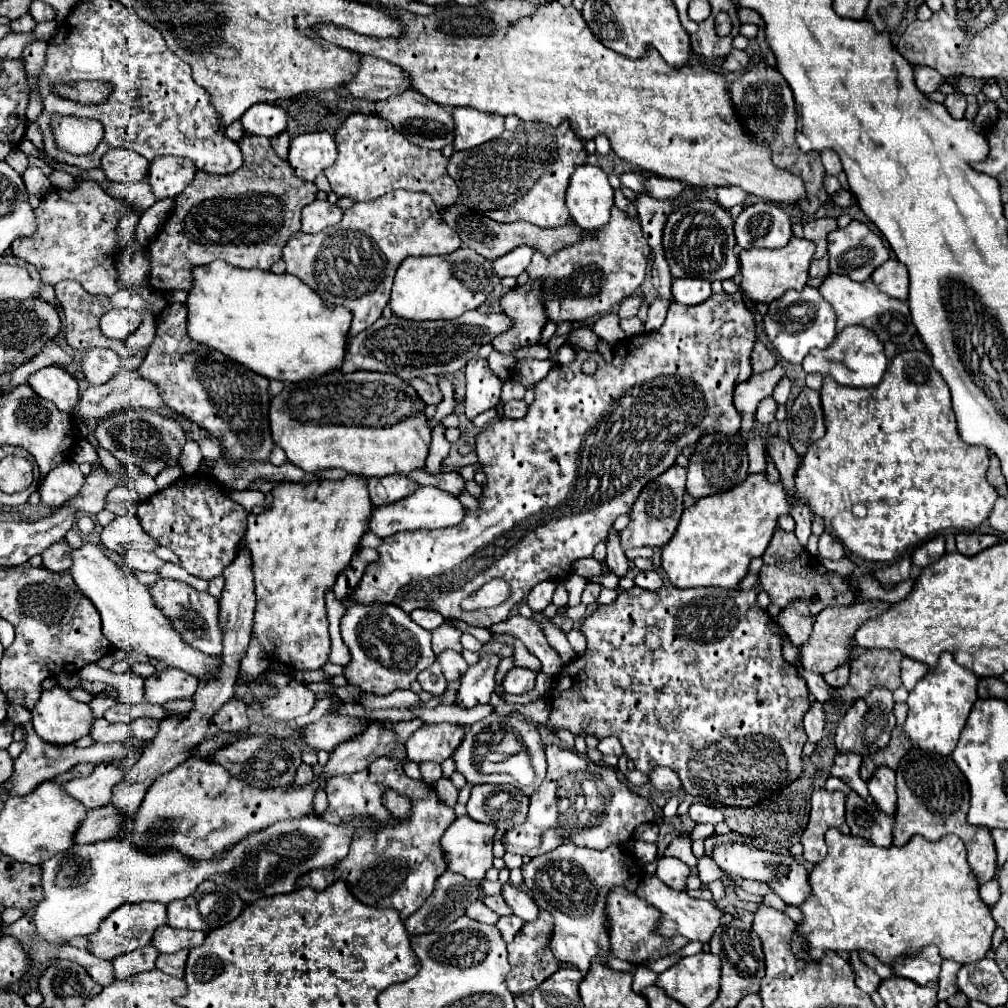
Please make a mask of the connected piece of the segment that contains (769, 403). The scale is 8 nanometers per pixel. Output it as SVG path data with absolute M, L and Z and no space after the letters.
M768 396L766 400L762 400L762 404L758 404L756 420L760 424L770 424L774 420L774 412L776 412L776 402L774 402L772 396Z

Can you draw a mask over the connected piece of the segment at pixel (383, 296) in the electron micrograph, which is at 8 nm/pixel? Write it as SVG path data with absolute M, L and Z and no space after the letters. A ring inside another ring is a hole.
M390 192L386 196L380 196L374 202L356 202L352 208L344 210L344 218L324 228L318 234L306 234L298 232L298 236L290 238L290 244L284 248L282 260L286 262L286 272L300 278L304 284L308 284L324 302L332 306L342 306L352 312L352 324L346 334L346 340L350 342L354 336L358 336L362 330L372 326L384 306L390 300L390 288L394 272L398 270L400 262L408 256L426 256L426 254L450 254L458 250L460 238L454 230L448 228L448 224L442 220L436 204L426 196L424 192Z

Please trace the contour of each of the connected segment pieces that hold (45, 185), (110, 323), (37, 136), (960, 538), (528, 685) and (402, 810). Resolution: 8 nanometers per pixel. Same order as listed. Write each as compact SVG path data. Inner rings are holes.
M30 166L24 174L22 174L22 180L24 180L24 186L28 190L28 194L34 194L34 196L44 196L46 192L50 192L52 184L50 180L46 178L46 174L36 168L36 166Z
M122 308L122 310L110 310L102 316L100 328L106 336L126 340L138 326L142 324L142 314L132 310L132 308Z
M28 122L26 138L28 138L28 140L30 140L38 150L42 150L42 132L40 132L40 128L38 128L36 122Z
M958 534L956 536L956 546L960 554L978 554L994 544L998 544L998 538L992 534Z
M512 668L504 682L502 682L502 688L508 692L508 694L524 694L528 690L534 688L534 674L532 670L526 670L526 668Z
M388 788L382 796L382 804L390 812L390 818L394 818L394 820L408 820L410 818L410 800L406 800L406 796L402 796L400 792Z

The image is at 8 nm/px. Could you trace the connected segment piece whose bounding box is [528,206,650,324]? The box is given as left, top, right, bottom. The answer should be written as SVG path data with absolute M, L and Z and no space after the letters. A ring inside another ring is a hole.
M616 206L612 208L612 218L606 224L606 228L598 230L598 236L594 240L582 240L582 244L572 244L570 248L562 248L556 256L550 256L546 260L544 272L542 272L542 254L536 252L532 258L532 264L528 266L530 278L542 278L544 280L544 304L548 310L548 320L560 324L564 320L572 322L584 322L586 318L594 314L606 314L614 310L624 298L632 296L634 290L642 284L646 266L650 260L650 248L646 248L646 238L642 236L638 218L628 218L622 210Z

